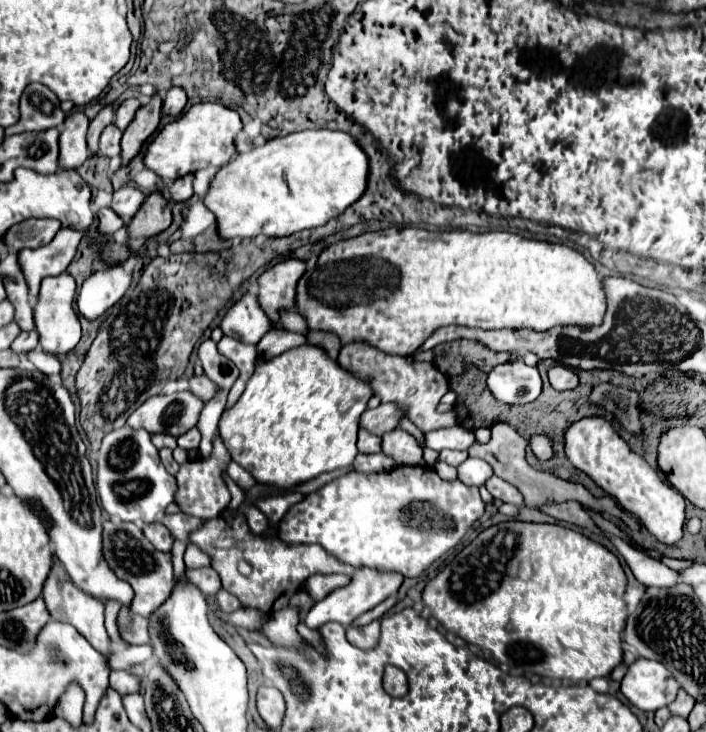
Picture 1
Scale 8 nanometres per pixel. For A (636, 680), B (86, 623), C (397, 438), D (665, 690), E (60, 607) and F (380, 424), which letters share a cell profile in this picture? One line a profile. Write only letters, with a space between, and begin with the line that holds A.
A D
B E
C
F

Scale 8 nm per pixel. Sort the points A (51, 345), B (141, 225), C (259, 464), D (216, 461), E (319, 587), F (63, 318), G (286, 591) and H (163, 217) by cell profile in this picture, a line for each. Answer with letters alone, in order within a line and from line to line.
A F
B H
C
D
E
G

